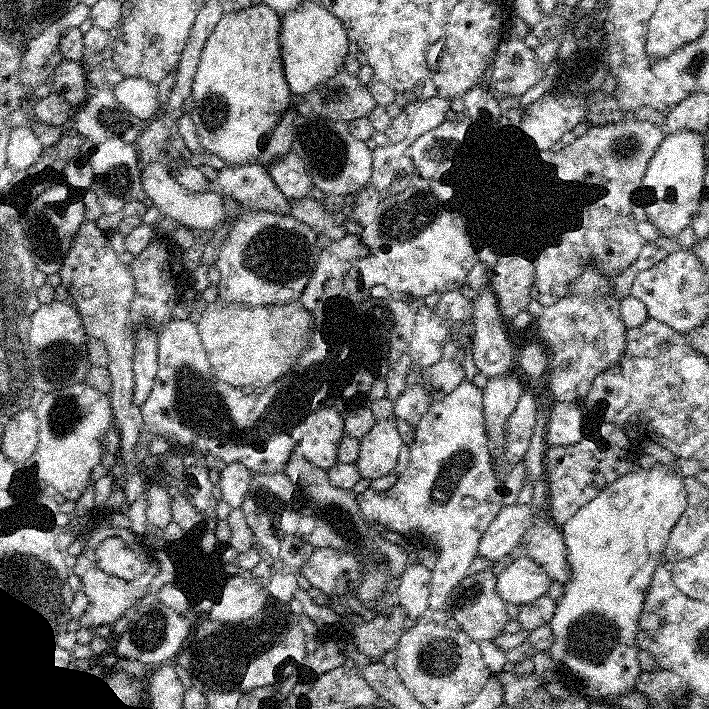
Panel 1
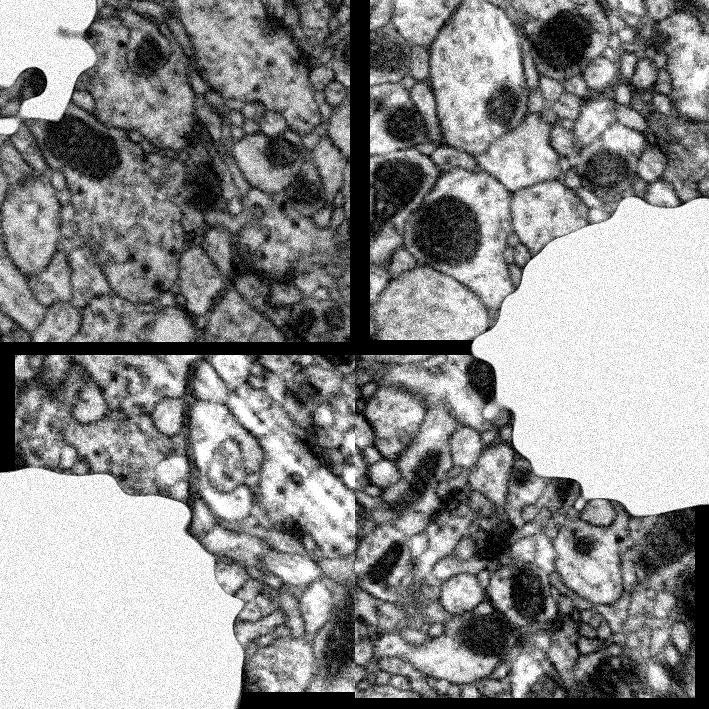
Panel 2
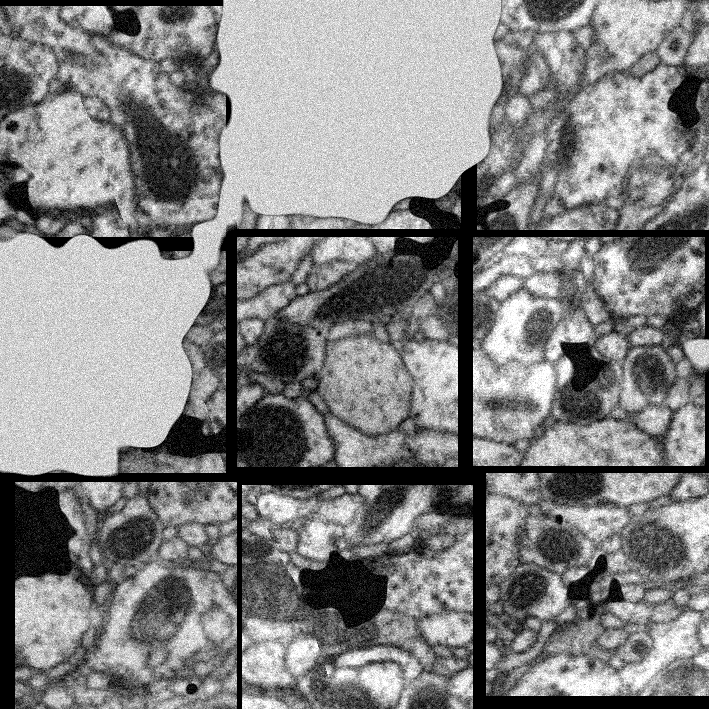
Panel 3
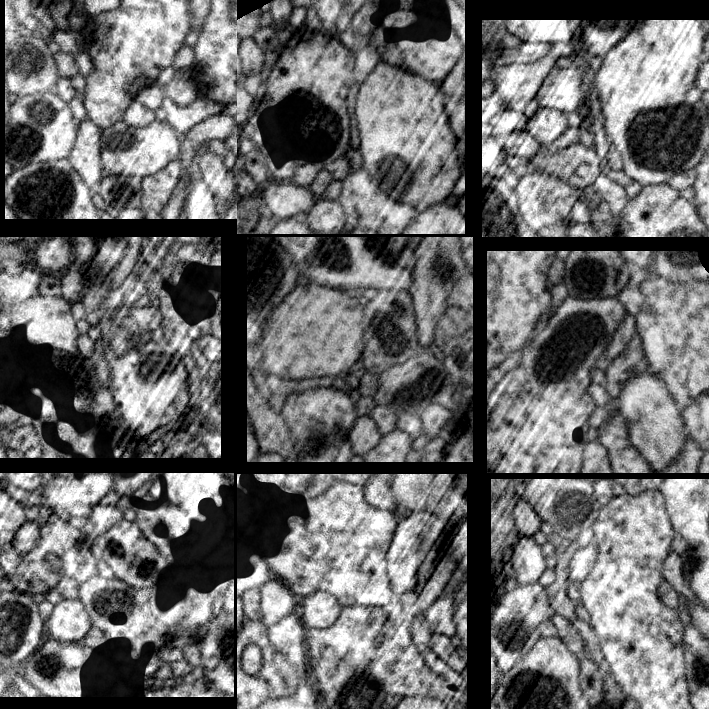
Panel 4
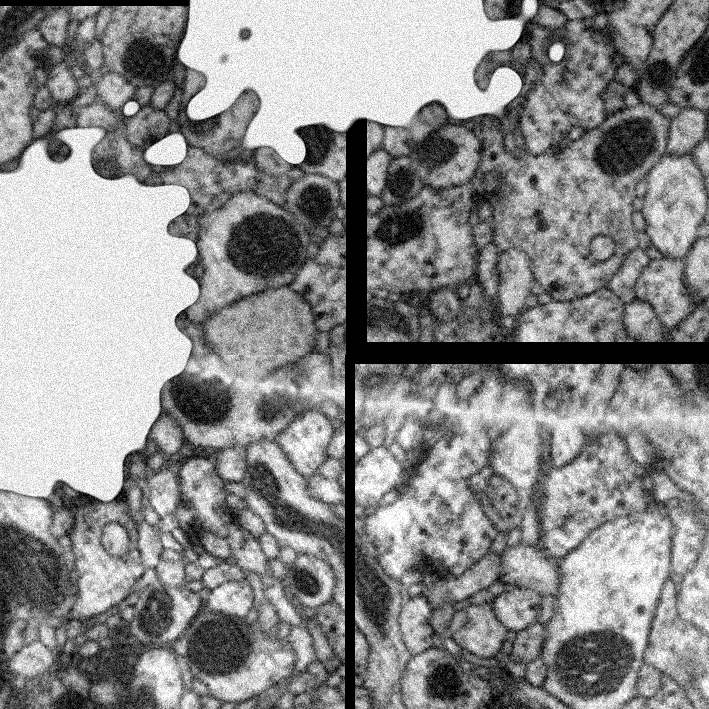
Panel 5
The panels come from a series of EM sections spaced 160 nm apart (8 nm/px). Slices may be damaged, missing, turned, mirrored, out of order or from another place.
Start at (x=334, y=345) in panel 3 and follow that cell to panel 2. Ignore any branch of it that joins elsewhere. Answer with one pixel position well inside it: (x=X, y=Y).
(x=424, y=315)

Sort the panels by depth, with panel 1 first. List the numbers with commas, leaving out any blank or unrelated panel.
1, 5, 2, 4, 3

